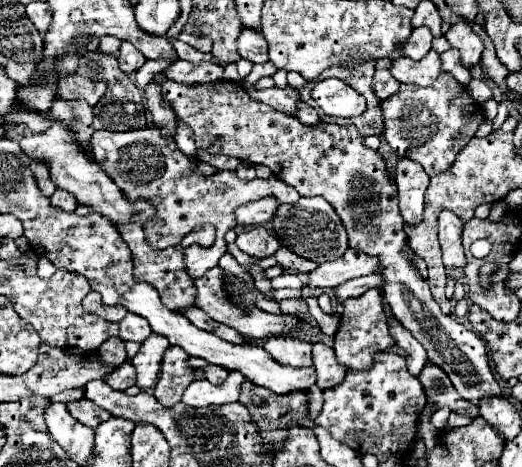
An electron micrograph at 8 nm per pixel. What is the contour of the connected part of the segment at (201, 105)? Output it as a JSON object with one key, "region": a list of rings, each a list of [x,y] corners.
{"region":[[[163,72],[155,74],[153,80],[161,86],[161,94],[177,118],[193,130],[197,148],[209,154],[233,156],[245,164],[263,164],[301,196],[323,196],[331,202],[347,228],[349,246],[379,256],[381,274],[385,278],[383,294],[393,314],[423,344],[429,360],[445,370],[459,396],[473,404],[479,404],[485,394],[501,396],[501,388],[487,364],[483,340],[453,316],[441,312],[423,276],[411,260],[401,256],[401,248],[407,246],[407,236],[403,230],[405,220],[397,206],[397,188],[387,178],[383,158],[363,146],[363,138],[355,126],[325,122],[305,126],[295,116],[287,116],[269,104],[253,100],[239,82],[219,80],[187,86],[165,78]]]}

